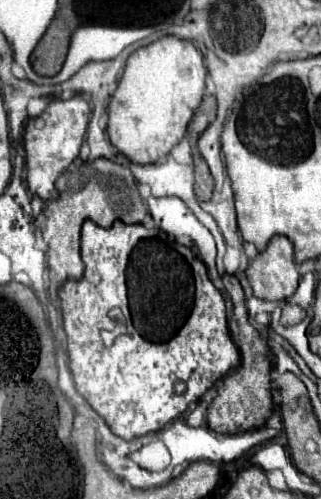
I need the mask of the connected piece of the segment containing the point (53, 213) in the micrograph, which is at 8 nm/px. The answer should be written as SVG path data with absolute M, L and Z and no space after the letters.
M106 158L91 162L79 162L79 167L66 170L57 180L59 198L47 202L47 212L43 210L35 218L35 226L41 228L43 242L49 254L49 280L51 286L61 288L67 280L83 278L83 260L79 252L79 232L85 220L97 222L101 228L111 228L115 220L125 224L141 224L147 216L147 206L143 204L137 182L127 166L115 164Z

